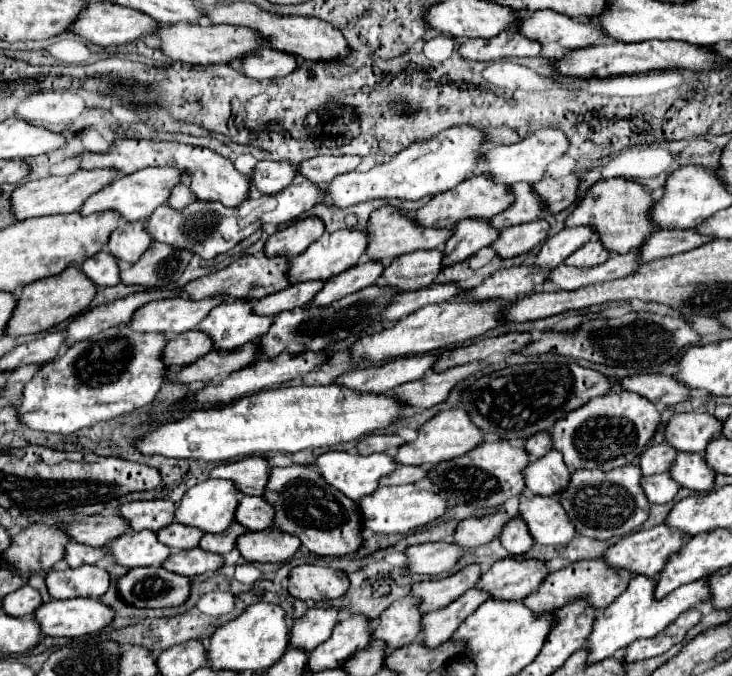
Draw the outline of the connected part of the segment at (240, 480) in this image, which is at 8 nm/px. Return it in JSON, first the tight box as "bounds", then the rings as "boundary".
{"bounds":[210,457,270,495],"boundary":[[[248,457],[232,463],[222,463],[210,471],[212,479],[230,479],[242,495],[262,495],[270,467],[264,457]]]}

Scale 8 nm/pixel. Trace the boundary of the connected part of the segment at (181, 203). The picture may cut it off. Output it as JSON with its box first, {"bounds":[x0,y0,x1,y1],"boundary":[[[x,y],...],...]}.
{"bounds":[168,183,196,209],"boundary":[[[180,183],[178,187],[174,187],[172,195],[168,199],[168,203],[172,205],[172,209],[186,209],[186,205],[190,205],[194,201],[196,201],[194,193],[190,191],[190,187],[184,187],[184,183]]]}

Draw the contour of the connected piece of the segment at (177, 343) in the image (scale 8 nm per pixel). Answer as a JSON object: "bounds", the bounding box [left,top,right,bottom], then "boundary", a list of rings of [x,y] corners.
{"bounds":[164,329,214,365],"boundary":[[[192,329],[172,337],[164,349],[166,365],[190,365],[210,353],[214,345],[210,345],[210,337],[206,337],[200,329]]]}

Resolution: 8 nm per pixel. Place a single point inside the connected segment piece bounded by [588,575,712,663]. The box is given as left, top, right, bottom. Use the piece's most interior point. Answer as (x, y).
(636, 614)

